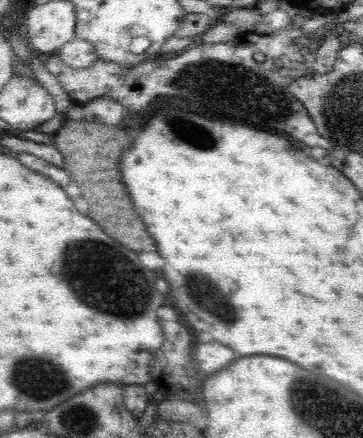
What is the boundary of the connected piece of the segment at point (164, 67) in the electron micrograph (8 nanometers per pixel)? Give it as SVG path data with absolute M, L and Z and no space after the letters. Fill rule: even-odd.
M283 29L277 31L277 34L247 34L241 40L233 40L233 42L223 42L223 44L205 44L199 46L195 50L183 50L180 55L174 59L163 60L162 62L141 62L139 64L129 64L122 66L108 60L98 60L92 67L87 69L73 69L66 66L57 54L52 54L42 58L47 70L55 75L60 85L69 94L73 102L84 105L93 97L98 97L109 93L113 99L117 99L125 110L137 113L140 110L147 110L152 106L155 96L175 96L179 100L185 100L185 106L189 106L195 112L203 112L203 116L215 118L215 120L235 120L239 124L251 124L259 130L265 132L287 132L289 136L293 136L295 140L303 141L310 148L321 146L329 152L335 152L336 146L331 144L326 138L323 138L317 130L315 121L311 119L311 115L307 112L305 105L289 91L291 84L297 78L305 76L305 64L301 62L301 54L297 48L291 46L291 42L287 42L289 46L285 46L283 38ZM295 54L299 54L299 62L291 60Z

